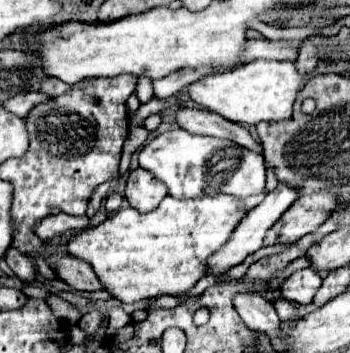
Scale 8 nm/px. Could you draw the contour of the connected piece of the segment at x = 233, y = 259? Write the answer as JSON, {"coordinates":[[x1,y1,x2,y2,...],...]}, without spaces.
{"coordinates":[[279,182,277,188,275,188,273,192,269,192,269,196,267,196,259,206,255,206,255,208,247,214,247,218,243,218,243,222,239,222,235,234,231,236,231,242,227,242,227,246,223,246,223,250,219,250,219,254,215,254,215,258,211,258,211,266,215,266,215,270,211,270,211,274,225,272,225,270,229,270,231,266,241,264,241,262,247,258,247,254,259,250,259,248,263,246,263,240,265,240,267,232,271,230,271,226,287,212,287,208,289,208,297,198,299,198,299,190,297,190,297,188,293,188,293,186,285,184,285,182]]}

